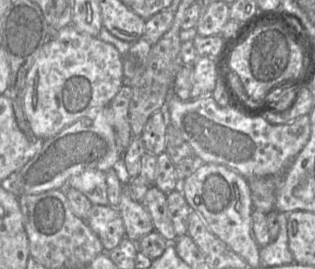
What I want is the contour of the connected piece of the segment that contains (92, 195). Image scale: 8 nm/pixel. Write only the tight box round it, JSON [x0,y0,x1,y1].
[66,170,110,206]

